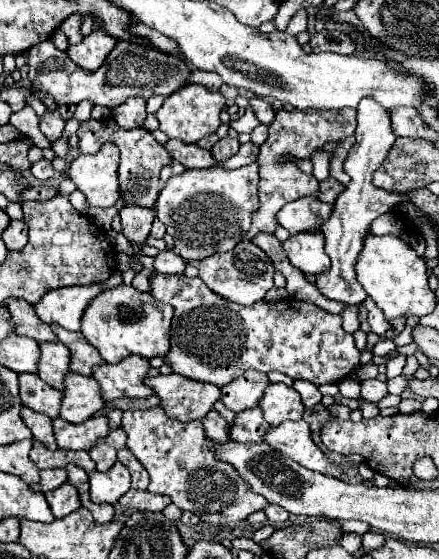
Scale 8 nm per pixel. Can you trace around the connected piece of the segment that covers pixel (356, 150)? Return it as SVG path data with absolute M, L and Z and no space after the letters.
M367 96L365 100L361 100L361 104L357 106L355 144L349 150L349 156L345 162L345 172L351 176L351 182L341 192L341 196L335 200L331 218L321 226L321 232L325 236L325 252L331 258L331 268L329 272L323 272L317 276L315 286L321 290L321 294L325 294L331 300L361 304L367 298L367 292L361 288L361 284L357 284L357 278L353 276L353 264L361 252L361 244L369 232L371 222L377 216L391 212L393 206L408 201L405 194L385 192L373 186L371 182L373 172L383 164L385 156L389 154L389 148L395 144L395 138L397 136L393 136L389 112L385 112L385 108L381 108L381 104L373 100L373 96Z

